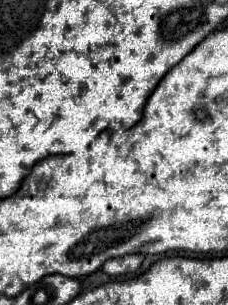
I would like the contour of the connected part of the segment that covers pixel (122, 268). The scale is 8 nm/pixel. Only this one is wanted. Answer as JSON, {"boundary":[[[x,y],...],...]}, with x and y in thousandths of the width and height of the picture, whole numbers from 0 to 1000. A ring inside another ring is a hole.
{"boundary":[[[575,830],[557,843],[513,843],[487,849],[452,869],[452,889],[487,908],[531,908],[531,902],[575,902],[610,882],[610,869],[627,862],[627,836],[618,830]]]}

